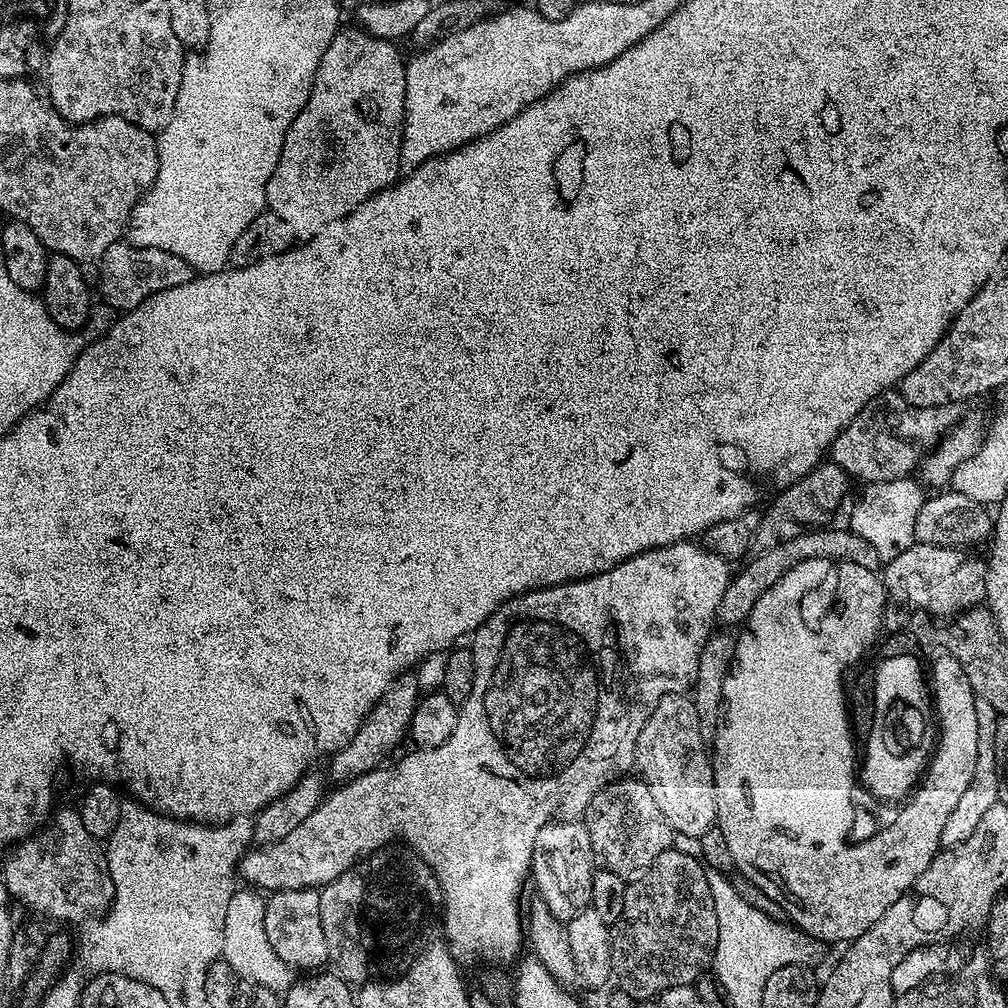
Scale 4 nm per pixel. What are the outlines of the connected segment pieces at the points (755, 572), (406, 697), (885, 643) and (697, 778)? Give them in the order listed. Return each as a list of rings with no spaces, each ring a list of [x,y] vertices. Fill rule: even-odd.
[[[821,526],[819,528],[810,528],[802,530],[790,542],[782,542],[773,548],[765,548],[756,556],[744,569],[740,569],[733,575],[731,582],[722,594],[716,611],[717,621],[721,624],[738,624],[740,625],[752,613],[752,607],[762,598],[764,592],[769,592],[776,583],[798,562],[806,562],[814,558],[823,560],[845,560],[854,562],[858,566],[876,570],[881,567],[882,561],[878,551],[870,546],[866,539],[860,538],[858,534],[852,532],[850,527]]]
[[[401,674],[397,676],[396,683],[391,684],[390,687],[384,691],[384,696],[380,701],[368,711],[367,716],[364,717],[362,726],[354,734],[354,738],[349,740],[345,748],[340,749],[339,752],[331,757],[332,776],[336,779],[336,782],[347,782],[355,779],[356,776],[373,772],[373,770],[381,767],[381,765],[387,761],[384,759],[386,759],[403,740],[406,740],[406,737],[409,735],[412,726],[412,715],[416,709],[416,703],[420,701],[421,695],[422,689],[416,685],[416,680],[412,677],[412,674]]]
[[[876,620],[876,632],[872,632],[872,640],[860,648],[860,656],[856,660],[848,660],[844,668],[840,668],[840,708],[844,708],[844,728],[848,728],[848,741],[852,744],[852,792],[848,792],[848,804],[853,804],[857,810],[872,810],[868,808],[883,807],[883,799],[879,793],[872,789],[872,785],[864,780],[864,768],[858,762],[860,754],[869,752],[868,740],[872,736],[872,722],[874,722],[874,712],[866,710],[868,704],[868,684],[878,684],[878,672],[889,661],[899,659],[902,654],[902,638],[904,632],[892,632],[884,627],[884,620]]]
[[[675,692],[664,696],[650,714],[636,743],[635,767],[648,785],[658,810],[666,814],[673,833],[699,838],[716,824],[716,787],[709,745],[702,738],[694,702]]]

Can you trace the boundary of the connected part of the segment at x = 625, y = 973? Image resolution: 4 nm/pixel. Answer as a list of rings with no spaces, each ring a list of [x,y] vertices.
[[[673,846],[668,851],[658,854],[656,861],[649,868],[644,869],[627,885],[625,890],[625,906],[622,916],[611,929],[612,934],[612,974],[615,983],[620,983],[619,991],[633,1001],[650,1000],[659,997],[666,990],[674,986],[695,985],[701,976],[705,975],[712,968],[712,960],[716,957],[716,947],[718,946],[718,914],[714,914],[714,898],[710,894],[710,882],[706,882],[704,873],[705,865],[701,863],[695,855],[688,852],[679,852],[679,847]]]

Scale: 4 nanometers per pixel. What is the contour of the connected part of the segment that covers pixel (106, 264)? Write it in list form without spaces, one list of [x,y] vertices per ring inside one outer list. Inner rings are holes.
[[[117,242],[106,246],[106,250],[98,261],[100,267],[100,292],[104,295],[103,303],[113,310],[119,310],[121,313],[136,308],[146,298],[158,294],[167,286],[182,286],[182,282],[190,282],[194,275],[194,270],[185,260],[177,256],[168,256],[166,260],[165,253],[158,251],[157,248],[139,248],[127,242]],[[164,260],[168,262],[168,278],[164,280]]]

